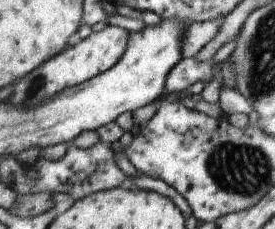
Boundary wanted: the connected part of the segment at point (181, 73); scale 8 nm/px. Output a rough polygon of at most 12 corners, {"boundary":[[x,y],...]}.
{"boundary":[[181,58],[166,79],[165,92],[179,93],[211,80],[212,60]]}

